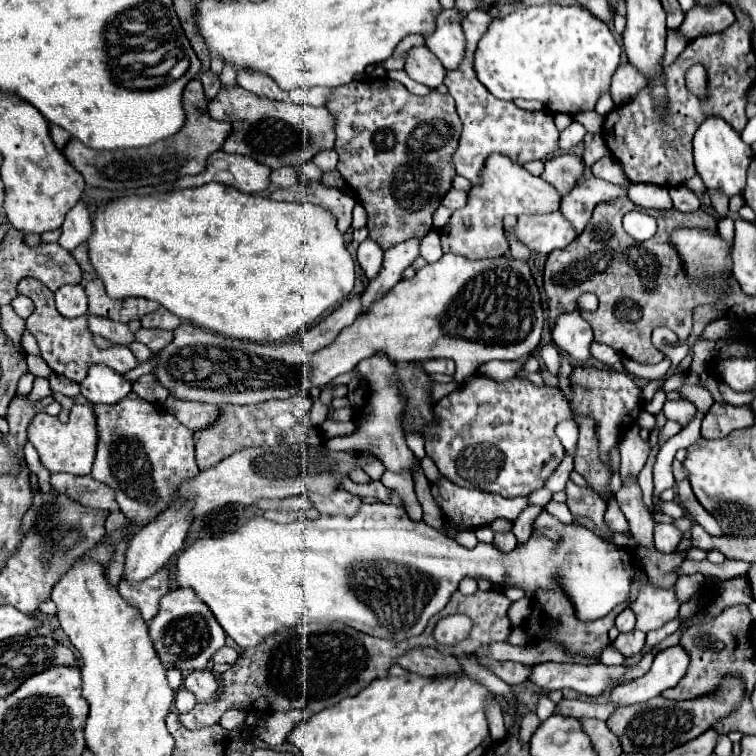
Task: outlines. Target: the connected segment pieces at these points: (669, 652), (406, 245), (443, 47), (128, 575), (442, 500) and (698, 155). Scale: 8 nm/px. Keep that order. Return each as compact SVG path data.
M670 646L654 656L654 664L648 674L628 684L616 686L610 694L610 700L618 706L630 706L660 696L666 688L674 688L682 680L688 670L688 664L688 652L682 646Z
M412 238L408 242L400 242L400 244L396 244L396 246L392 246L390 250L384 252L384 264L382 264L382 270L380 270L378 278L372 280L366 288L366 292L362 294L362 312L360 314L366 314L368 308L378 298L388 294L394 288L394 284L400 282L402 272L408 266L412 266L412 262L420 256L418 254L418 244L420 244L420 240Z
M442 10L436 16L436 30L426 36L426 46L440 58L444 68L458 68L464 56L464 34L458 10Z
M188 506L180 508L180 510L166 510L164 514L160 514L156 520L152 520L150 524L146 524L140 532L136 532L132 536L132 540L128 542L128 550L126 550L126 562L124 562L124 574L122 578L128 582L144 582L148 580L152 574L156 574L174 552L178 552L184 544L186 532L190 528L192 520L188 516Z
M444 476L436 482L432 482L430 490L432 490L432 496L434 496L436 504L440 506L442 514L444 514L444 520L448 520L452 526L458 526L458 528L464 528L464 530L490 524L496 518L514 520L528 506L526 498L504 498L500 494L488 494L488 492L480 492L480 490L460 488Z
M722 118L704 120L700 124L700 130L696 130L694 134L694 164L698 176L706 186L706 192L720 192L728 198L742 194L752 156L754 156L752 148Z

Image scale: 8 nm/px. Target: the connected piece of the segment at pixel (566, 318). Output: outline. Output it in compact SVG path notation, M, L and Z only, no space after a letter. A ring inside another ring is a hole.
M578 312L560 314L552 328L554 344L572 356L576 362L584 364L590 358L590 342L592 342L592 328Z

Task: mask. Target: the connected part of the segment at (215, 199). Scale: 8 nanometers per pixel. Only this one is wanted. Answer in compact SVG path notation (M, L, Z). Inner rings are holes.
M204 184L200 188L188 188L188 190L172 190L164 194L152 194L152 196L126 196L118 198L114 202L108 202L106 206L100 206L94 218L94 232L88 238L90 248L90 260L96 268L96 274L102 278L108 296L112 298L130 298L130 296L142 296L160 302L166 310L174 312L176 316L194 322L196 326L222 334L228 338L238 338L246 342L280 342L288 336L298 334L304 326L312 326L318 320L322 320L322 314L330 314L336 310L352 292L356 272L354 272L354 258L350 256L344 234L336 228L336 218L328 210L316 204L298 204L298 202L276 202L266 196L258 194L244 194L234 188L226 188L222 184Z

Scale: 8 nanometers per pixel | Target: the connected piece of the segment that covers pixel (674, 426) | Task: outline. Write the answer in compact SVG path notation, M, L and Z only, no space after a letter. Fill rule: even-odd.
M667 421L666 424L660 428L658 435L658 444L662 446L669 438L676 435L682 429L681 425L674 421Z

